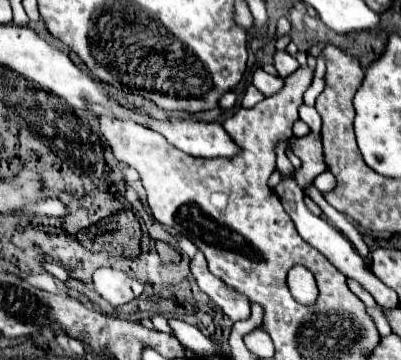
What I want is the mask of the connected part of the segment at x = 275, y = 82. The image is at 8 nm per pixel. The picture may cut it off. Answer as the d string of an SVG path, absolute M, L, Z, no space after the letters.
M260 66L254 68L254 74L252 74L252 84L264 94L264 96L272 96L276 94L282 86L284 86L284 80L278 78L278 76L272 76L268 72L264 72Z

